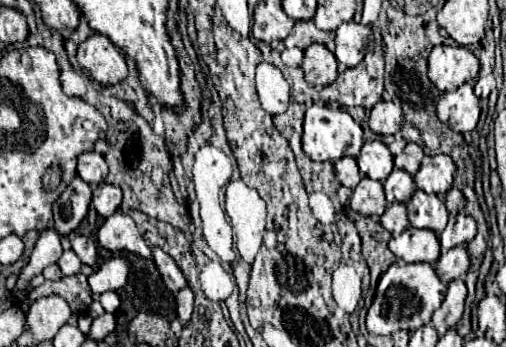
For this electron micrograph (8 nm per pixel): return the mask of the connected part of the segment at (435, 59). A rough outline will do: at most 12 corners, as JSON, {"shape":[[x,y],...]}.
{"shape":[[436,46],[428,78],[450,92],[478,76],[464,46]]}

